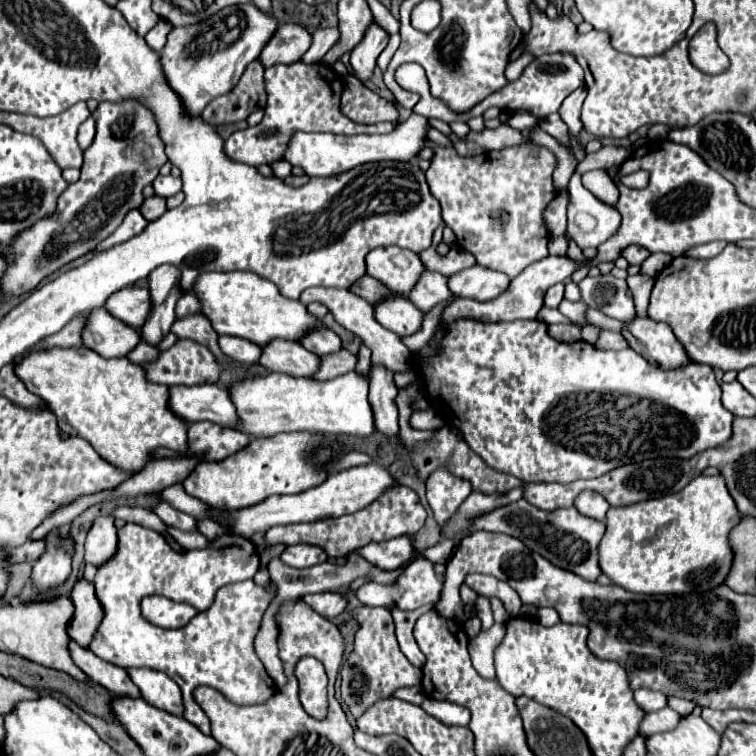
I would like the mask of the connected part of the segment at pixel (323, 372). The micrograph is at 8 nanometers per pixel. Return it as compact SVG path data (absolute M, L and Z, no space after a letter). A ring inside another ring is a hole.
M341 349L339 353L321 357L321 369L315 375L315 379L325 381L325 379L333 379L333 377L339 377L339 375L351 373L351 371L355 371L357 361L359 361L359 357L355 353L349 353L347 349Z

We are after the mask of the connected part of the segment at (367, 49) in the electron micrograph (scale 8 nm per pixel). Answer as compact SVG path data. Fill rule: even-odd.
M375 21L367 27L367 33L363 35L363 41L351 51L351 67L355 71L355 75L365 81L371 77L375 61L379 57L379 53L385 49L389 41L389 33L385 29L381 29Z

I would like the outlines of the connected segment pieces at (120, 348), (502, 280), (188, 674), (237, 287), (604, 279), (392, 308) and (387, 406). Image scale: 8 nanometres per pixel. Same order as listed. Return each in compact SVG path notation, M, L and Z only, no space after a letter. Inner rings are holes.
M105 307L89 311L87 327L83 331L85 347L103 357L127 357L139 341L141 335L129 325L123 325L123 321L111 317Z
M473 265L449 277L449 289L457 297L469 297L477 301L491 301L503 295L509 289L511 279L505 273L483 269L481 265Z
M127 523L119 529L117 555L99 567L95 575L95 591L105 609L105 617L91 643L91 651L103 661L123 669L155 669L167 673L183 691L183 717L205 735L211 735L209 718L199 703L193 701L195 687L213 687L237 705L261 705L277 693L275 681L271 681L253 649L253 639L267 607L277 595L277 585L255 585L255 581L245 581L251 579L257 569L257 547L245 537L229 533L211 541L207 549L177 553L159 533ZM147 595L163 595L171 601L187 603L195 607L199 615L181 629L157 627L145 621L139 611L139 603ZM211 601L215 601L213 607Z
M227 271L227 273L203 273L197 277L193 293L203 305L203 315L213 323L219 335L243 337L261 347L269 345L273 339L301 341L303 335L311 333L323 323L307 311L301 301L285 299L277 287L251 271Z
M613 275L585 277L579 283L579 289L583 301L593 309L603 311L607 317L627 323L637 315L631 291L623 279L615 279Z
M397 295L391 297L389 301L383 301L379 307L375 307L375 319L385 329L397 333L399 337L405 337L421 329L423 313L411 301Z
M375 367L371 371L369 401L373 407L375 427L385 437L397 437L399 435L395 397L397 397L397 385L393 381L391 371L387 371L385 367Z

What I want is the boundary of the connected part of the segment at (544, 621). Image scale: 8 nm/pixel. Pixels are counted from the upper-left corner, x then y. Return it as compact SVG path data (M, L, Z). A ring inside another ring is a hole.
M541 607L541 609L537 611L537 621L539 621L541 625L545 625L545 627L551 627L551 625L559 623L561 619L559 619L559 615L555 613L555 609L551 609L551 607Z

